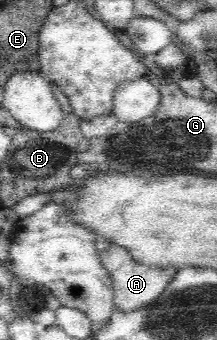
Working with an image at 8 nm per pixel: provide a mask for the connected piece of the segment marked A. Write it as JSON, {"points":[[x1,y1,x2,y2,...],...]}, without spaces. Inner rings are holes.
{"points":[[111,243,107,249,100,251,101,263,107,269,111,276,112,286,114,289,113,303,115,309,128,312,138,307,146,306,151,303,158,295,161,295,163,289,169,285,169,281,175,275,175,267,167,265,167,267,151,267,151,265,137,263,125,247,119,247,115,243]]}

